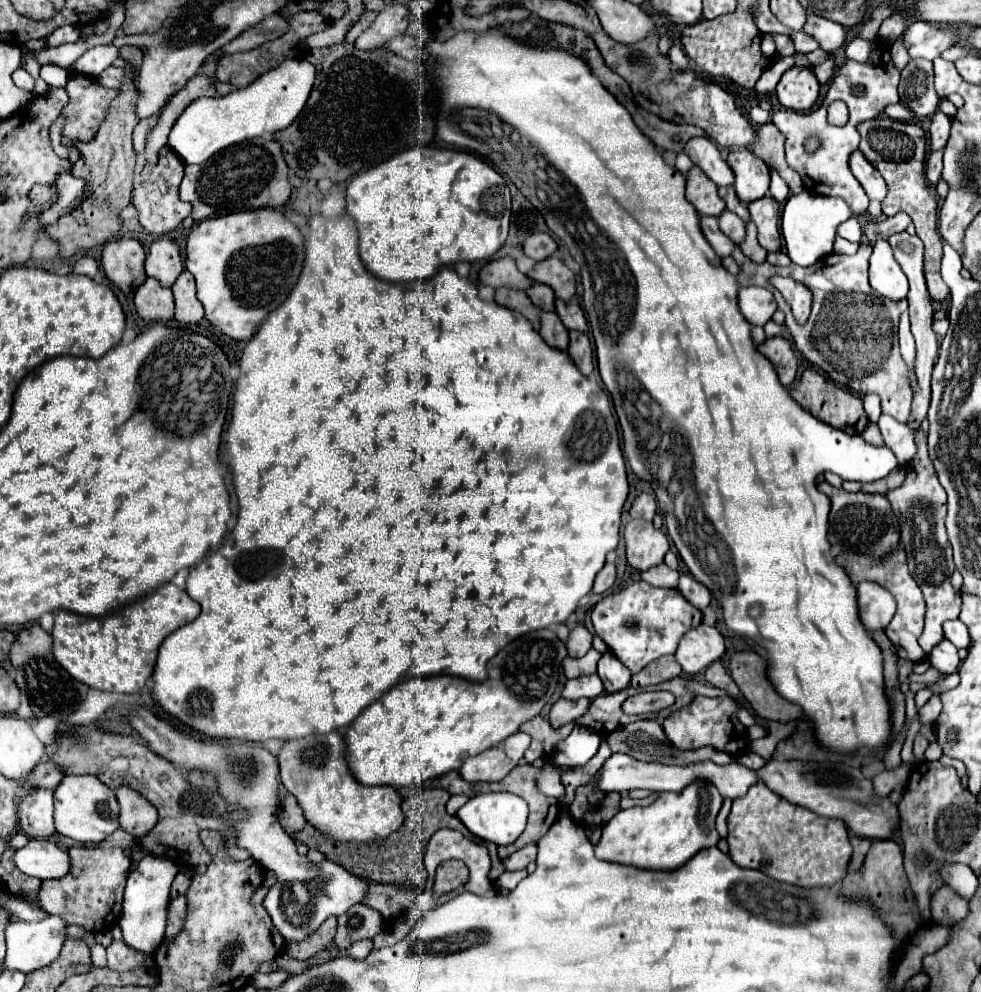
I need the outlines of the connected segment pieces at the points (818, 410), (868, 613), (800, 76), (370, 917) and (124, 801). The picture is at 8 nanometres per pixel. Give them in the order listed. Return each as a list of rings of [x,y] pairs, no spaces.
[[[806,370],[798,382],[796,388],[792,388],[792,398],[810,410],[810,414],[818,420],[822,420],[824,424],[830,424],[846,434],[860,434],[864,430],[864,426],[868,424],[866,420],[866,414],[864,414],[864,408],[862,408],[862,400],[860,396],[848,392],[848,390],[842,390],[838,388],[832,380],[824,378],[822,374],[818,374],[816,370]]]
[[[860,582],[858,584],[858,608],[860,618],[866,630],[874,632],[886,628],[888,622],[896,614],[896,600],[888,590],[876,586],[876,582]]]
[[[798,66],[786,70],[776,86],[780,104],[796,112],[808,112],[818,98],[818,90],[820,84],[814,72],[810,68],[798,68]]]
[[[356,904],[342,916],[338,916],[338,934],[334,936],[336,946],[346,952],[348,946],[362,938],[374,938],[382,930],[384,918],[378,910],[366,904]]]
[[[128,788],[116,790],[116,798],[120,804],[120,828],[136,840],[144,838],[158,822],[156,808],[146,802],[138,792]]]

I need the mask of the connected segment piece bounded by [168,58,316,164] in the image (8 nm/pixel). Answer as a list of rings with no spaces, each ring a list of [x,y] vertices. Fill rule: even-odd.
[[[288,58],[280,66],[264,72],[246,88],[234,88],[226,96],[194,100],[176,120],[168,136],[168,146],[184,160],[184,164],[202,164],[212,154],[232,144],[240,144],[266,132],[274,134],[284,130],[284,126],[294,122],[308,100],[312,88],[312,72],[316,70],[306,58]]]

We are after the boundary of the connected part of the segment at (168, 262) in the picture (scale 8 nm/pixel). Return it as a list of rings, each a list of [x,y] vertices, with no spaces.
[[[160,238],[152,242],[146,256],[146,274],[160,280],[162,286],[172,286],[180,272],[184,270],[184,262],[180,256],[180,248],[170,238]]]

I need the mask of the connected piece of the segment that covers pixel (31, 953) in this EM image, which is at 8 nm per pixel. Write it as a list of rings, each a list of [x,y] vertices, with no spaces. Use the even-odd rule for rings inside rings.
[[[48,916],[38,922],[24,922],[24,920],[12,920],[6,928],[6,960],[4,970],[22,970],[22,972],[34,972],[38,968],[48,966],[52,960],[58,958],[60,946],[66,940],[66,928],[68,924],[62,918]]]

